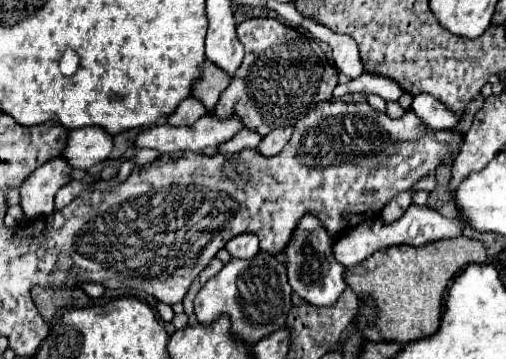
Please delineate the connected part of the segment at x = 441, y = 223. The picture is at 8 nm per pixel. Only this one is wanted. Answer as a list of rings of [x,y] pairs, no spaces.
[[[409,206],[405,216],[399,218],[397,222],[393,222],[393,224],[383,224],[383,220],[375,218],[371,222],[363,222],[363,226],[357,226],[355,230],[347,230],[347,234],[343,234],[339,238],[339,242],[333,244],[333,256],[335,256],[335,260],[339,264],[343,264],[347,268],[347,266],[355,266],[355,264],[363,262],[373,252],[389,248],[389,246],[395,246],[395,244],[423,246],[423,244],[439,240],[439,238],[459,236],[461,232],[463,232],[463,222],[461,220],[443,218],[437,210],[431,210],[427,206]]]

